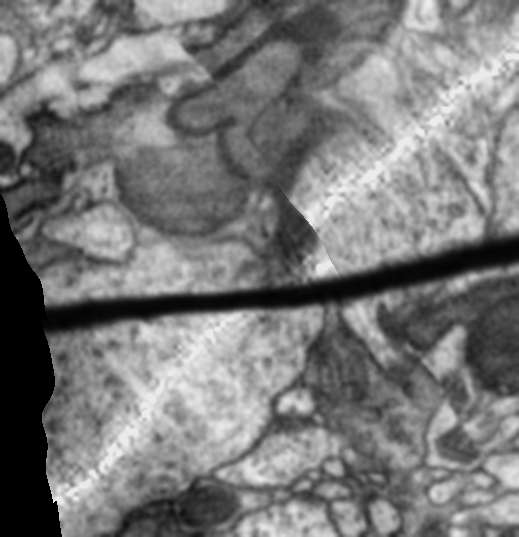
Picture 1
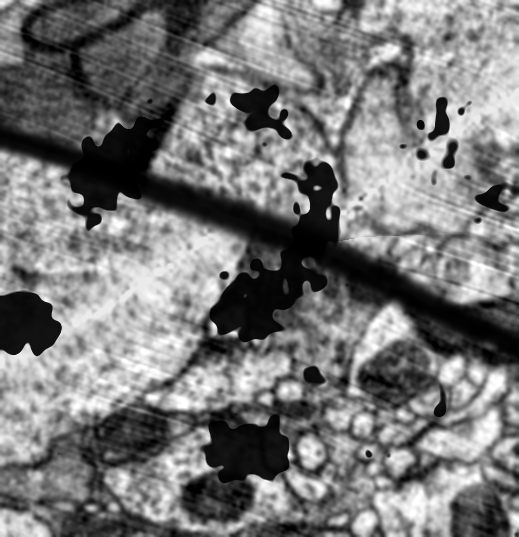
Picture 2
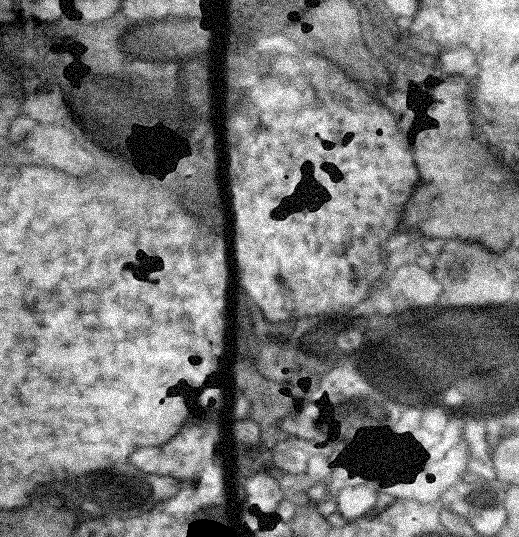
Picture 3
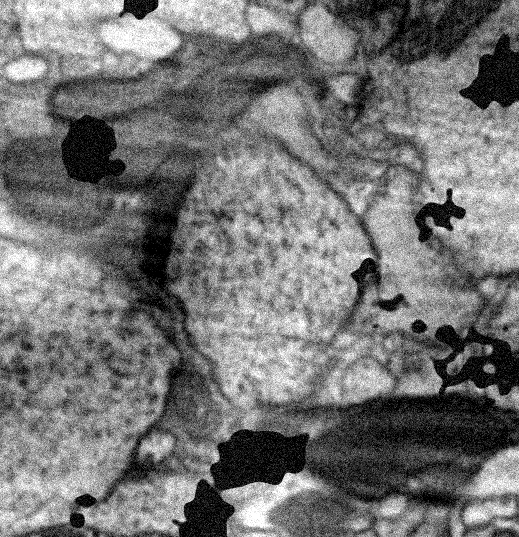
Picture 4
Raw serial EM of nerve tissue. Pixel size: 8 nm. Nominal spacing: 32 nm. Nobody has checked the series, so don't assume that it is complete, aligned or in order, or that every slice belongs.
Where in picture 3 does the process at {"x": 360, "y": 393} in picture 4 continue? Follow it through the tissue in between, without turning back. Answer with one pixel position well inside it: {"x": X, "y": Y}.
{"x": 414, "y": 289}

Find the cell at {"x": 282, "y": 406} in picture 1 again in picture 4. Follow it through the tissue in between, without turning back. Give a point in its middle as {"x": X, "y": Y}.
{"x": 156, "y": 446}

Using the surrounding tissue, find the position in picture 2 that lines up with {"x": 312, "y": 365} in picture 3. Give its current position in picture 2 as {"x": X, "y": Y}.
{"x": 353, "y": 311}

